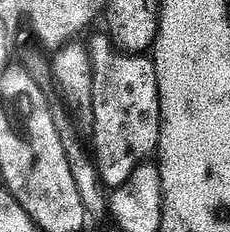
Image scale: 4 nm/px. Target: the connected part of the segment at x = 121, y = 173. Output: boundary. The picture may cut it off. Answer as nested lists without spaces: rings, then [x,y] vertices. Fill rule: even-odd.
[[[100,33],[99,36],[96,37],[95,40],[92,42],[90,41],[89,43],[89,48],[90,48],[90,55],[91,55],[91,61],[92,61],[92,73],[93,73],[93,93],[92,93],[92,109],[89,112],[89,118],[91,118],[91,139],[90,142],[93,144],[93,163],[96,167],[99,169],[99,178],[102,179],[104,188],[107,189],[114,189],[117,187],[120,187],[121,185],[125,185],[125,181],[129,179],[131,176],[132,172],[136,170],[138,167],[139,163],[141,163],[148,155],[146,155],[150,150],[151,152],[155,149],[158,148],[159,145],[159,86],[157,85],[157,73],[155,72],[155,61],[154,58],[148,57],[146,54],[141,54],[141,55],[125,55],[120,53],[115,44],[111,42],[110,38],[106,34]]]

